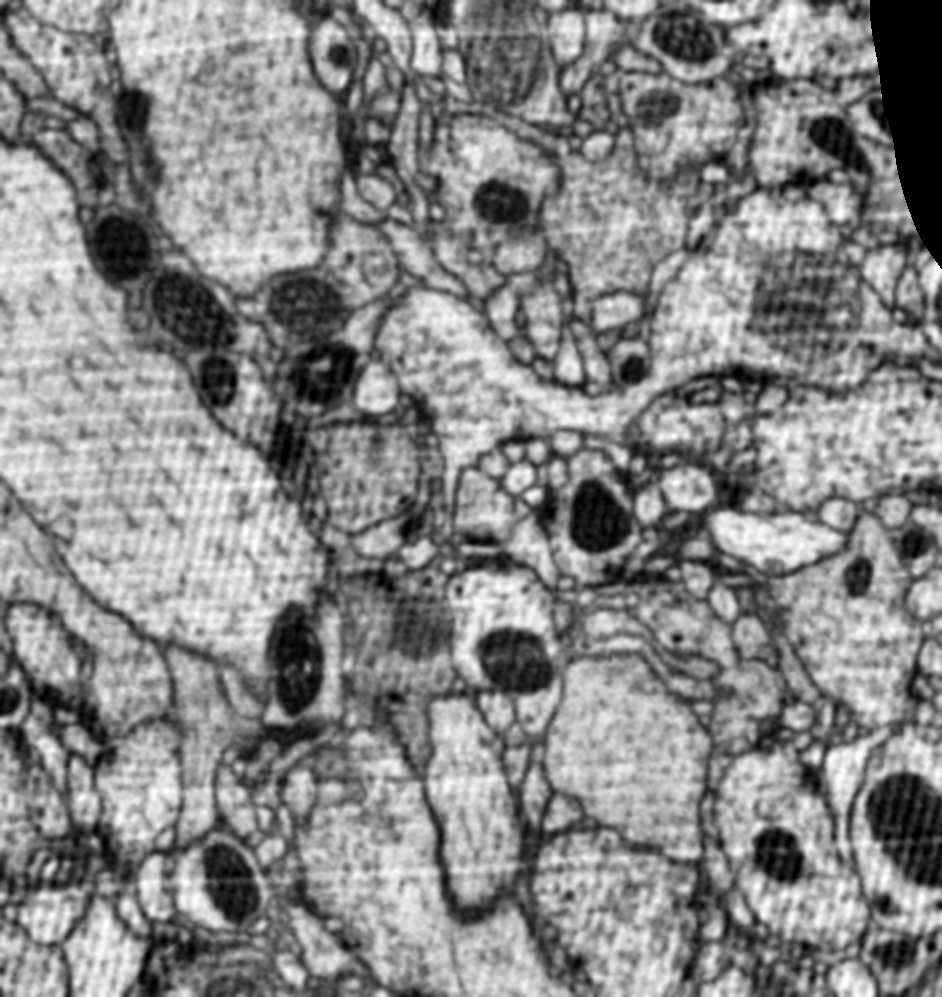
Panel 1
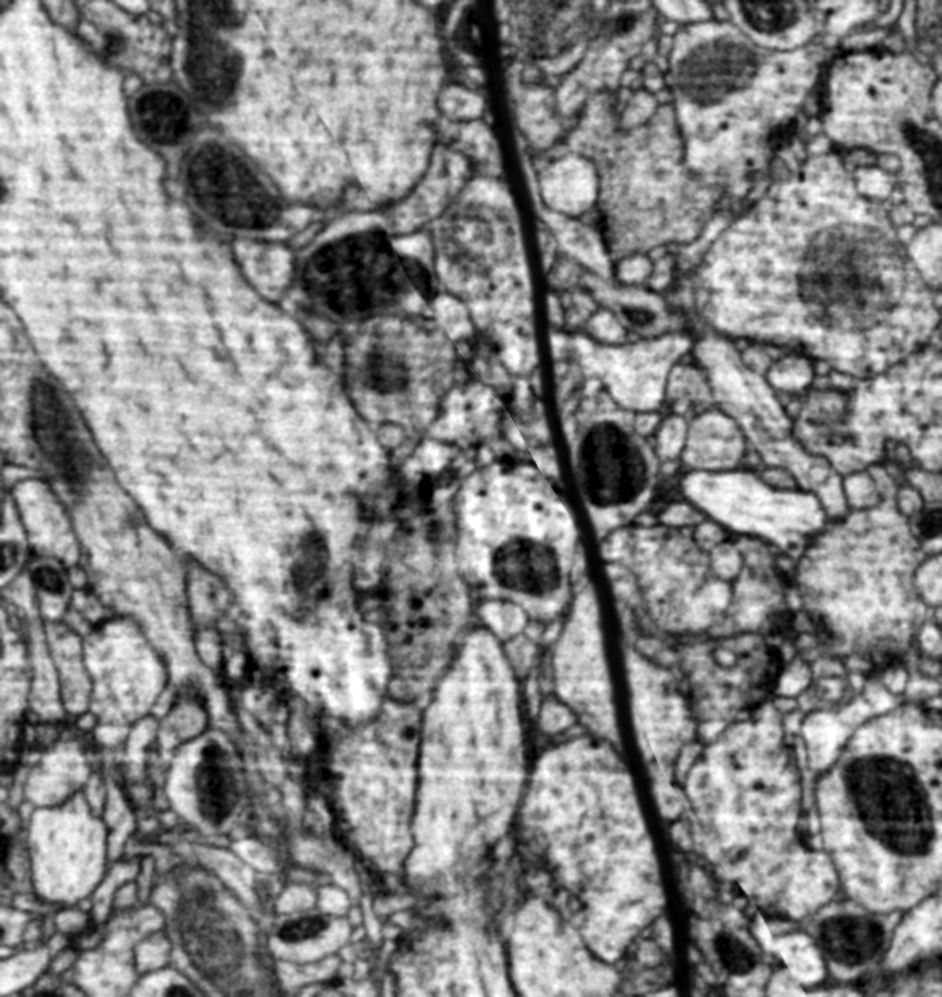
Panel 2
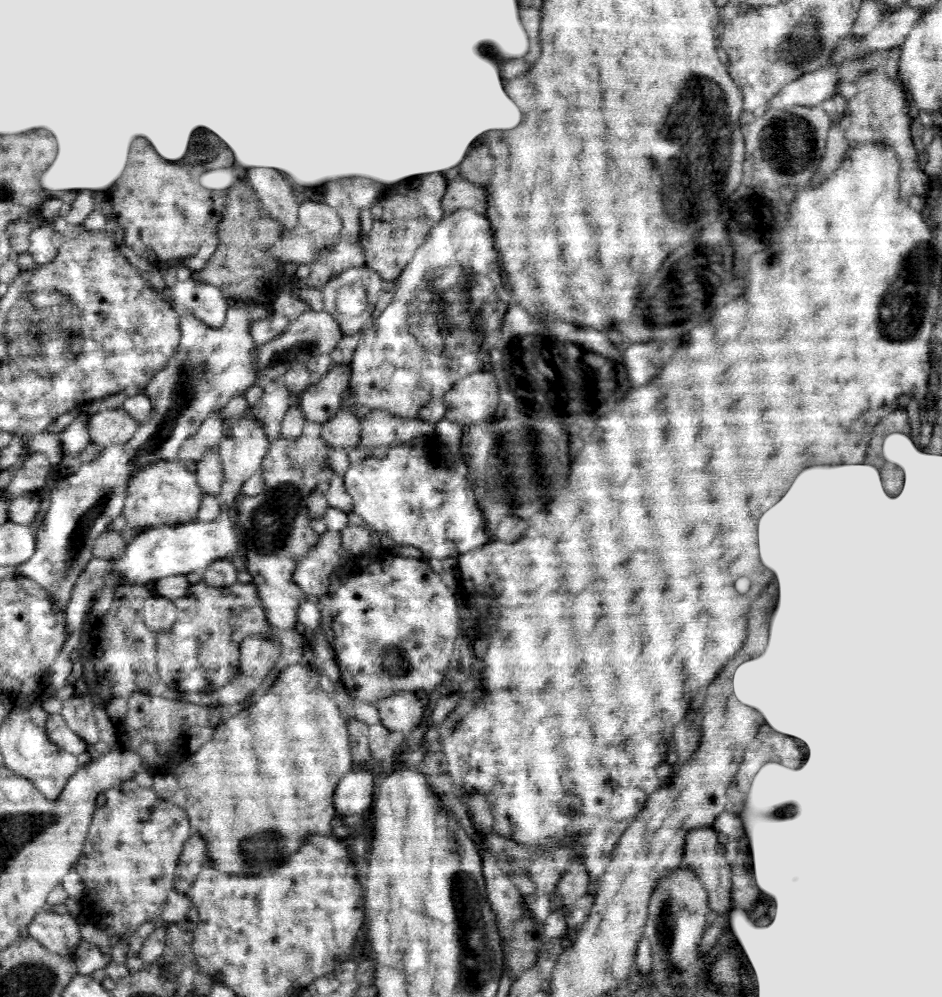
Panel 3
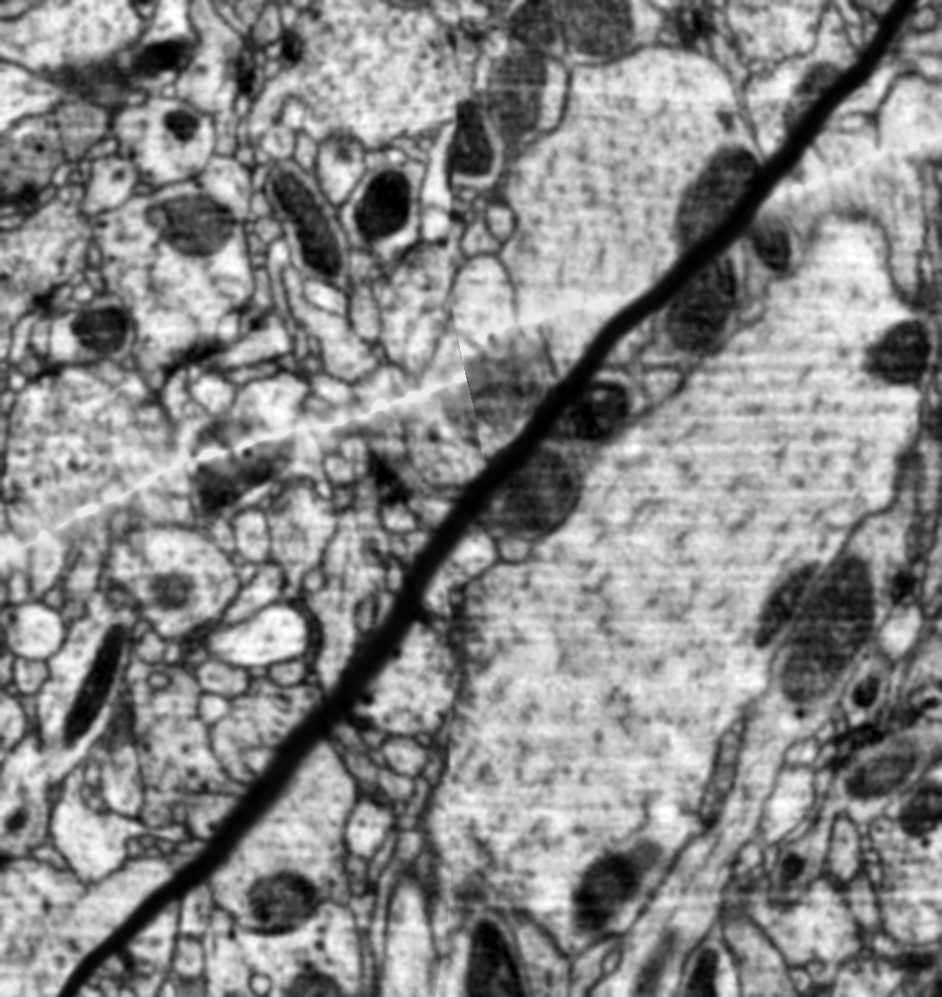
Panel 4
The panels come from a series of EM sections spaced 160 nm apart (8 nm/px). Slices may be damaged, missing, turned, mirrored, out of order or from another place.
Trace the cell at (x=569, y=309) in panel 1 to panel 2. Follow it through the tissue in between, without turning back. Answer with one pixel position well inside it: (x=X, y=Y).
(x=603, y=327)

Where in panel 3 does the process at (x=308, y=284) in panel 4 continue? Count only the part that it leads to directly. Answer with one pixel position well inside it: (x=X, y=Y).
(x=319, y=226)

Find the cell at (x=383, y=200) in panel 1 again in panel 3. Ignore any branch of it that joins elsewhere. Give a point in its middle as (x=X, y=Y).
(x=478, y=167)

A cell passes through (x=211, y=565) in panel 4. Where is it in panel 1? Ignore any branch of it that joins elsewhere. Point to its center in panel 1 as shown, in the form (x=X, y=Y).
(x=688, y=488)

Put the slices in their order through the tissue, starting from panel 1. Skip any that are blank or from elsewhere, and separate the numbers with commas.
1, 2, 3, 4

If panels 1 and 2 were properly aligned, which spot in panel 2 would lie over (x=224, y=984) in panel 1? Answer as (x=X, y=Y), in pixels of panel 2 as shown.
(x=198, y=868)

